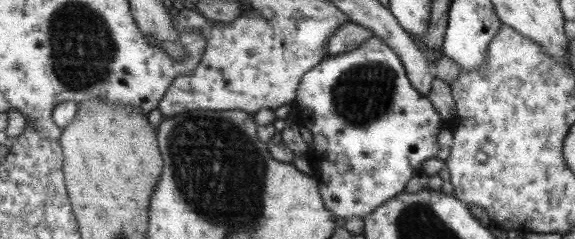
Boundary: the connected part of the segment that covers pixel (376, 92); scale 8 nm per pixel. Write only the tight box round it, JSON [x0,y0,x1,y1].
[293,39,441,220]

